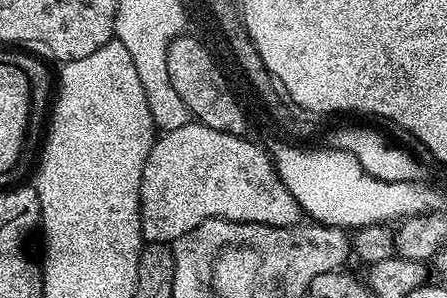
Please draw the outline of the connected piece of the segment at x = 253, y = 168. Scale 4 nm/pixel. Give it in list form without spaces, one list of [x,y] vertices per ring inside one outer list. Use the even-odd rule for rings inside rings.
[[[186,121],[180,128],[164,131],[156,138],[145,161],[139,194],[141,229],[147,243],[173,245],[210,219],[268,223],[270,227],[294,227],[300,222],[300,205],[275,171],[266,146],[247,138],[209,129],[209,125],[198,121]]]

